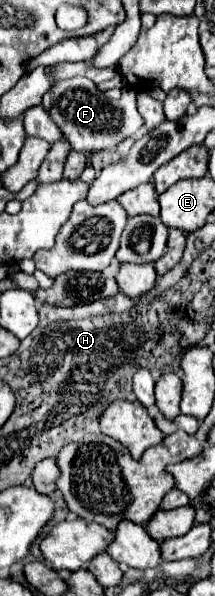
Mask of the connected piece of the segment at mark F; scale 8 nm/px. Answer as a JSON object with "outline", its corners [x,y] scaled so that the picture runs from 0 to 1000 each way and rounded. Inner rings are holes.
{"outline":[[[381,128],[251,138],[242,151],[205,158],[195,178],[298,225],[298,235],[316,235],[344,252],[381,252],[381,255],[447,255],[502,245],[549,245],[567,235],[614,228],[670,208],[651,188],[633,185],[623,148],[577,148],[558,168],[512,168],[484,161],[484,154],[447,148],[428,134]]]}

